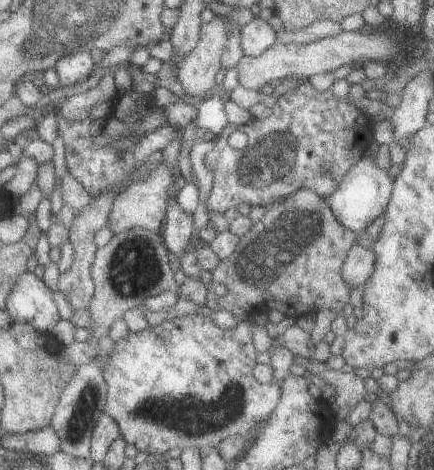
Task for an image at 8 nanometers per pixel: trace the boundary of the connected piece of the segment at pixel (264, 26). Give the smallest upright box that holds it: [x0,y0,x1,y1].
[238,18,276,56]

